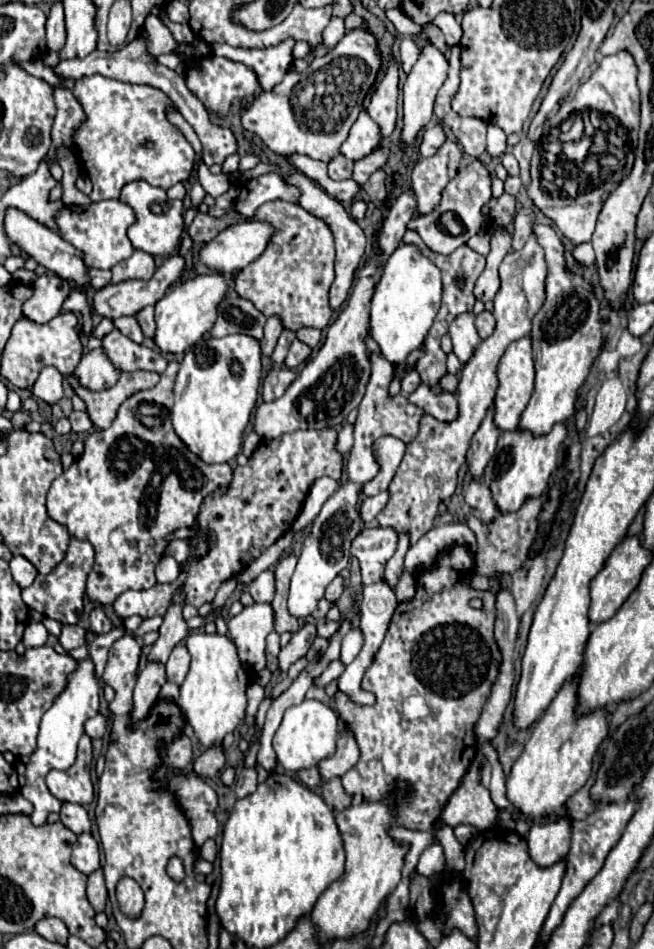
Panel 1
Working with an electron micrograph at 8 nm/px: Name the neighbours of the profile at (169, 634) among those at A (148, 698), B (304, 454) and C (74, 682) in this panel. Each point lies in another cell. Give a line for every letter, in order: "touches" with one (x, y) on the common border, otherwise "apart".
A: touches (157, 661)
B: touches (171, 599)
C: apart

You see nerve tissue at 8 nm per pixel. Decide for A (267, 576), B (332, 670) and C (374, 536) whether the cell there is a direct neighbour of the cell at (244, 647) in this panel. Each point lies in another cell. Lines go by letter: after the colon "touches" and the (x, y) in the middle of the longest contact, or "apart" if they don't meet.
A: touches (262, 602)
B: apart
C: apart

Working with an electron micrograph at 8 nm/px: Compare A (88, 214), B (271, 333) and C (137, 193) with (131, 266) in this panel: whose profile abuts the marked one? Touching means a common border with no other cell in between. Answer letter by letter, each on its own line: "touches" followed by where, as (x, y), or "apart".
A: touches (122, 260)
B: apart
C: touches (146, 252)

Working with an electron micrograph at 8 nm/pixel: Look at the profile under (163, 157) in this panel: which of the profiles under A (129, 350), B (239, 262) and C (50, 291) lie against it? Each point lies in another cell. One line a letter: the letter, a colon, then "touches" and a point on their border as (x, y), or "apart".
A: apart
B: apart
C: apart

